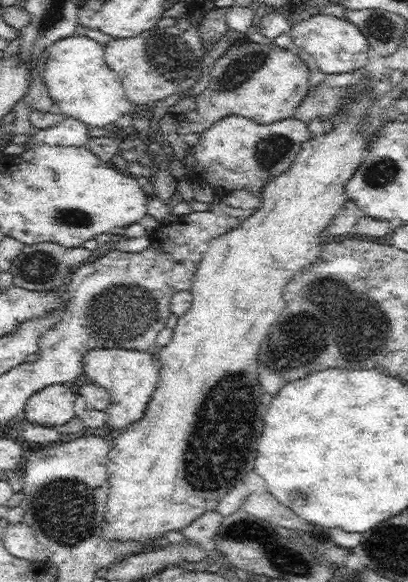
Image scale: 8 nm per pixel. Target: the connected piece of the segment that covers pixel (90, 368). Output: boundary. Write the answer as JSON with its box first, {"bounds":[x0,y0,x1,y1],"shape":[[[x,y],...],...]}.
{"bounds":[83,348,160,433],"shape":[[[96,348],[89,349],[83,355],[84,376],[93,384],[104,387],[111,397],[106,412],[106,425],[118,433],[132,422],[138,421],[147,408],[151,395],[156,389],[160,377],[156,363],[149,352],[136,349]]]}

